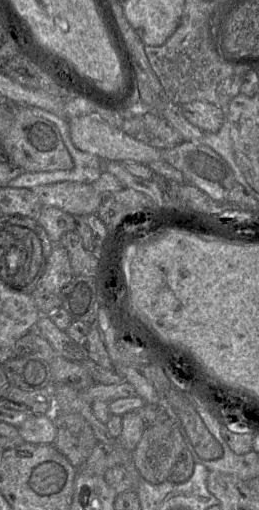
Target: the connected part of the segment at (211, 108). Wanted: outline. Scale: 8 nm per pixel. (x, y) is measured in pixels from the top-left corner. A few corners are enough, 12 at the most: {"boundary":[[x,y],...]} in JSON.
{"boundary":[[208,102],[180,107],[184,117],[204,133],[217,132],[225,112]]}

